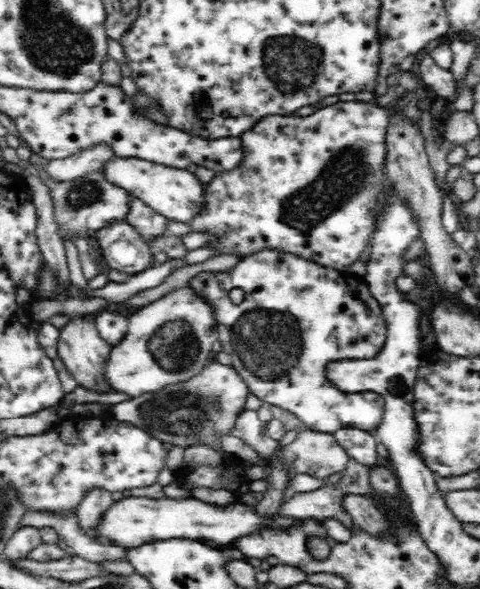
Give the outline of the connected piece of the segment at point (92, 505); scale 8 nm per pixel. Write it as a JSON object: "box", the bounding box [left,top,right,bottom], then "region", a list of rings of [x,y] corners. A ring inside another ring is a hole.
{"box":[75,486,111,537],"region":[[[99,486],[85,490],[81,501],[78,501],[75,510],[79,525],[90,537],[97,537],[96,521],[111,502],[111,491]]]}

